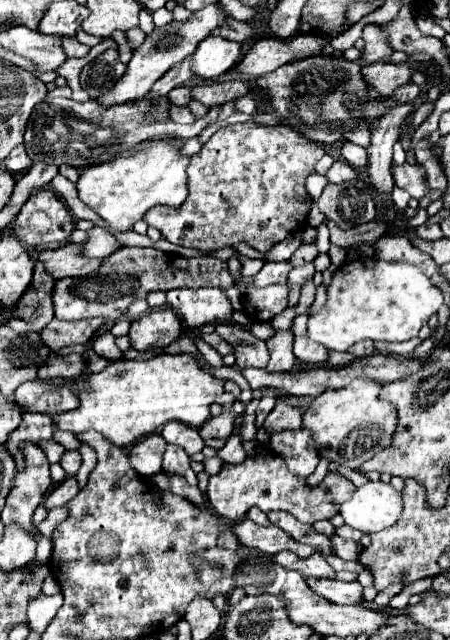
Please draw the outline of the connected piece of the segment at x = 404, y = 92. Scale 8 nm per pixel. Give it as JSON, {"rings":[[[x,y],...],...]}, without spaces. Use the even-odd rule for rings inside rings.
{"rings":[[[408,82],[408,86],[400,86],[396,90],[396,94],[392,96],[392,102],[396,102],[396,104],[400,104],[400,102],[412,102],[418,92],[420,92],[418,86],[414,82]]]}

